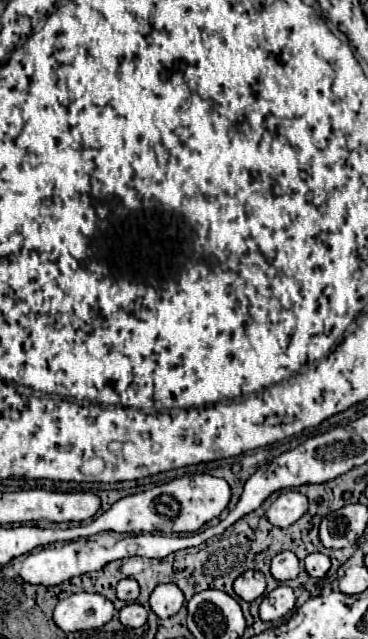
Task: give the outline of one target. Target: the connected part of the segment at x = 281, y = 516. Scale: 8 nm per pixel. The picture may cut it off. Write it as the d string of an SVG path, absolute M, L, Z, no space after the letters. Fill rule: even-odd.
M282 492L272 506L266 512L266 518L272 526L276 528L286 528L292 526L296 520L300 520L304 516L304 512L308 510L308 500L304 494L300 492Z

